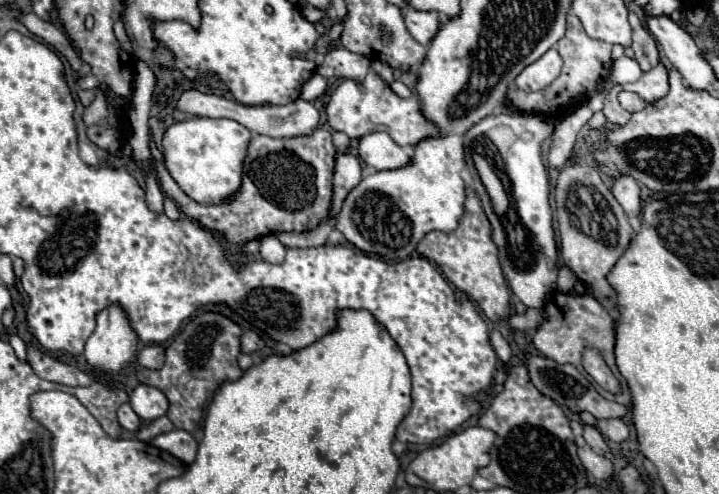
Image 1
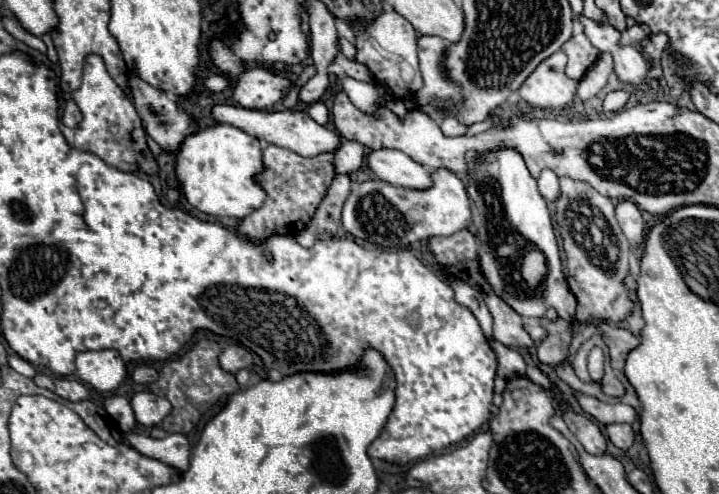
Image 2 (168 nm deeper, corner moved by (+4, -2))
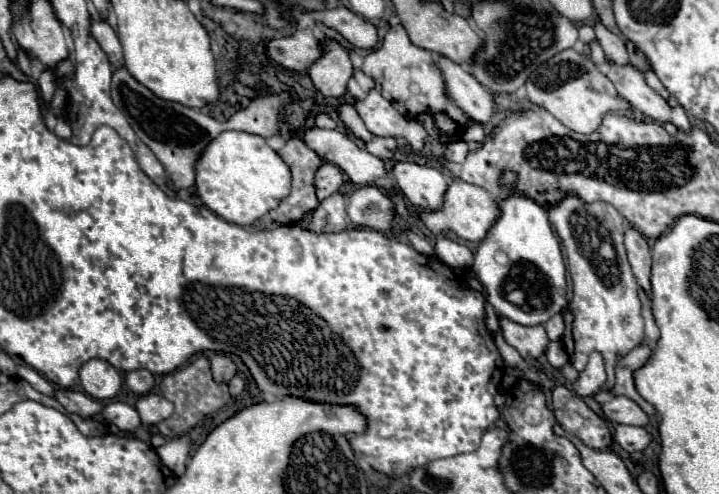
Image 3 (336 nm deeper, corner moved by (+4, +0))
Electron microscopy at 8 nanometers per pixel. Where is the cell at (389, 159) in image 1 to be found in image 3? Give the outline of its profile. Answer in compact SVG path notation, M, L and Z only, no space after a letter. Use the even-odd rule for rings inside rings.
M401 161L393 167L391 173L397 179L397 187L415 207L423 211L441 209L449 183L439 169L429 165L417 165L413 161Z

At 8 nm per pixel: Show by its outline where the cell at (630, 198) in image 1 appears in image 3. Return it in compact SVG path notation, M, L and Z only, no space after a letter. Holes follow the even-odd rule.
M633 227L625 229L625 249L629 255L629 263L633 269L633 275L637 283L643 287L647 297L651 297L651 249L647 245L647 239Z

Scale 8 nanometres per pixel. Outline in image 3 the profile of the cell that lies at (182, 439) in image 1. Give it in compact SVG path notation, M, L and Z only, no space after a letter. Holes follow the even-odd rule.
M183 435L183 437L171 439L163 447L159 447L157 455L163 461L163 465L167 465L175 475L183 475L189 447L191 447L191 439L187 435Z

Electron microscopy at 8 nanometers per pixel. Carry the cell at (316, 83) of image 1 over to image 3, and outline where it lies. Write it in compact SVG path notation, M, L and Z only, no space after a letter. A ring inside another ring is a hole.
M337 41L323 43L323 55L309 69L313 85L325 97L343 97L347 91L347 81L353 77L353 65L347 51Z

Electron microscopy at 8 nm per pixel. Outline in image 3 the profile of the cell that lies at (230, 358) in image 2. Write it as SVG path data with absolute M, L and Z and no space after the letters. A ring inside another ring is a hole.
M215 353L211 355L211 373L213 373L213 379L217 383L229 383L231 377L237 373L237 367L235 363L231 361L231 357L223 355L223 353Z

